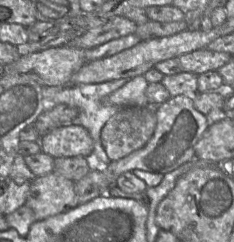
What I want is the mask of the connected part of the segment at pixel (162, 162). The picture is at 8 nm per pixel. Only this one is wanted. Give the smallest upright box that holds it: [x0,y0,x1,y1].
[97,95,211,185]

